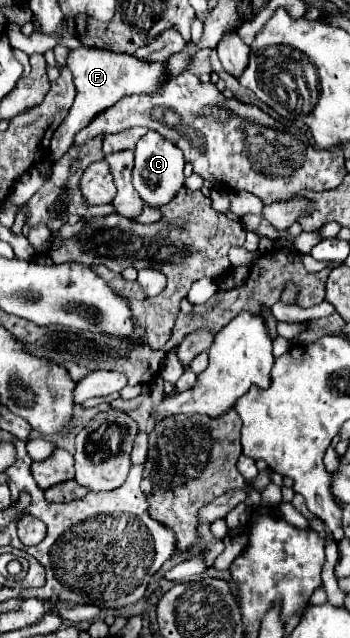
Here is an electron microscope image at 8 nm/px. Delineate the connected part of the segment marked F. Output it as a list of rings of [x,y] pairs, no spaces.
[[[80,46],[76,50],[70,50],[66,58],[66,66],[74,76],[74,86],[78,94],[66,120],[60,124],[60,128],[52,136],[50,150],[52,150],[54,162],[58,160],[58,154],[62,158],[62,154],[74,144],[74,136],[82,128],[86,128],[94,120],[94,116],[114,106],[122,96],[152,94],[154,90],[158,90],[158,86],[162,86],[162,82],[166,82],[166,78],[162,78],[162,64],[138,62],[138,58],[130,54],[114,54],[110,50],[98,50],[98,48]]]

